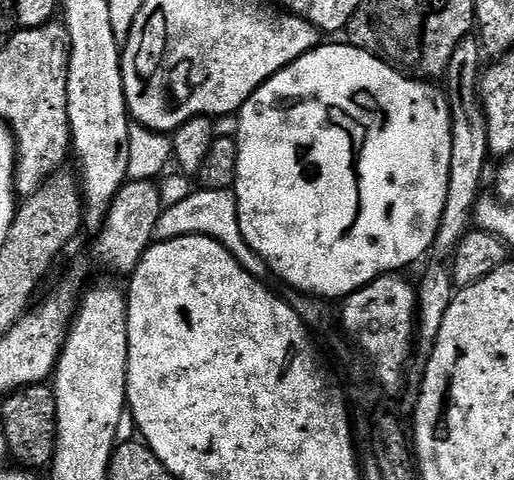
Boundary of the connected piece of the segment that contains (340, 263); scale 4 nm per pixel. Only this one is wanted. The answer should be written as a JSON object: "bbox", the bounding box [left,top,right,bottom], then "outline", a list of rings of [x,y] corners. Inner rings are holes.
{"bbox":[234,44,452,300],"outline":[[[347,44],[341,46],[324,46],[317,45],[316,49],[308,54],[303,54],[298,60],[294,60],[286,68],[282,68],[272,78],[268,78],[254,93],[248,97],[244,105],[238,111],[238,121],[234,126],[234,145],[238,152],[238,172],[236,173],[236,185],[234,193],[236,195],[236,207],[238,208],[238,220],[242,228],[242,236],[246,236],[246,244],[250,244],[252,251],[256,253],[261,260],[268,265],[269,271],[273,275],[277,274],[282,281],[288,286],[293,286],[293,291],[315,296],[325,300],[343,300],[348,295],[354,293],[355,290],[360,290],[364,286],[369,286],[375,278],[383,278],[385,276],[395,275],[403,266],[408,266],[411,262],[416,262],[420,257],[427,255],[432,248],[432,241],[436,238],[436,233],[440,227],[442,220],[442,212],[446,204],[446,196],[448,195],[448,173],[450,172],[450,148],[452,147],[452,107],[450,98],[443,89],[440,90],[439,85],[433,84],[428,80],[417,80],[399,70],[395,70],[393,66],[389,66],[380,58],[375,58],[370,52],[359,50]]]}

